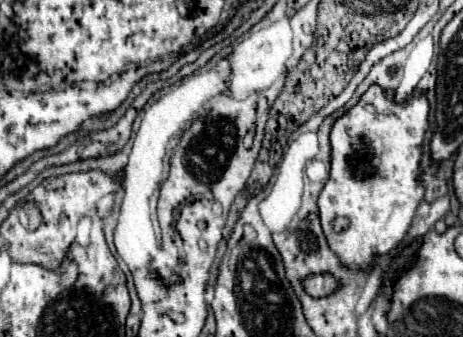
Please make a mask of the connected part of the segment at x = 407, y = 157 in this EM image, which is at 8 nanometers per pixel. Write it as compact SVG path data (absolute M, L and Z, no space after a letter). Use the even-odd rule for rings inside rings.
M374 84L354 108L336 120L330 134L332 170L320 192L318 208L328 246L346 268L370 270L376 256L388 254L406 236L424 196L416 178L428 110L428 100L420 92L408 96L406 102L396 102ZM340 216L348 220L348 226L334 230L334 220Z

